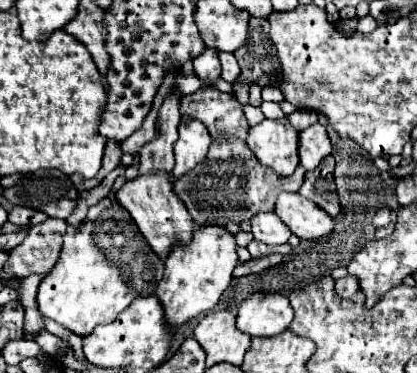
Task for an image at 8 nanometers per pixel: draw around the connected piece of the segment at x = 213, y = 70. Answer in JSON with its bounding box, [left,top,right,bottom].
[194,48,220,80]

